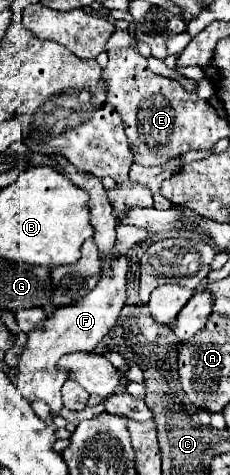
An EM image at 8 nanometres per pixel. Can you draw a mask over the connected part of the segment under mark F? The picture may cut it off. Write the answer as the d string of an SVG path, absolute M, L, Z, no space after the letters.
M119 257L113 263L101 267L97 285L79 301L67 307L59 307L51 317L41 321L35 331L29 333L27 347L21 355L21 367L17 373L17 387L27 401L43 399L53 413L61 409L61 387L69 379L69 373L59 369L59 359L69 353L93 353L97 343L115 327L123 305L127 303L127 257Z

